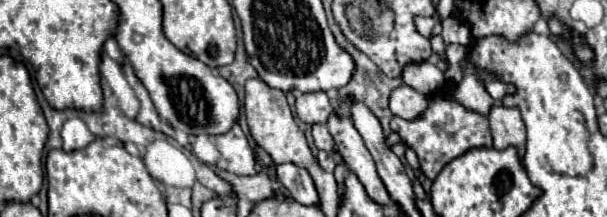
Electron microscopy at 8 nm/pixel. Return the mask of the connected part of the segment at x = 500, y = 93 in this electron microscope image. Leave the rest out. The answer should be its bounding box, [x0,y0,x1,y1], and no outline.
[486,79,514,101]

